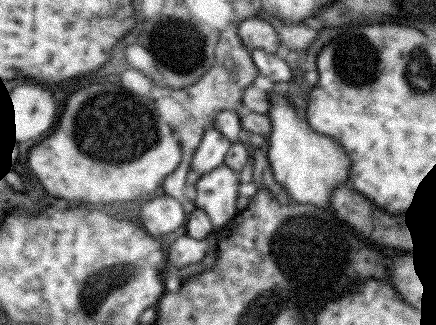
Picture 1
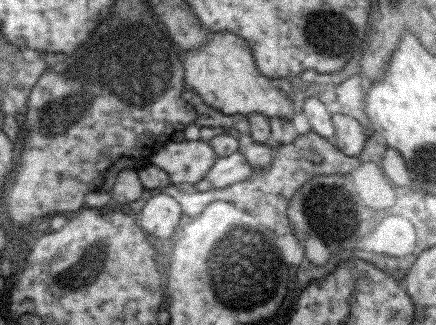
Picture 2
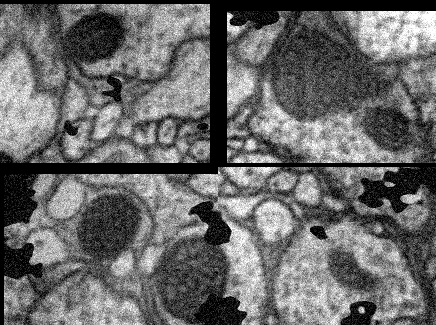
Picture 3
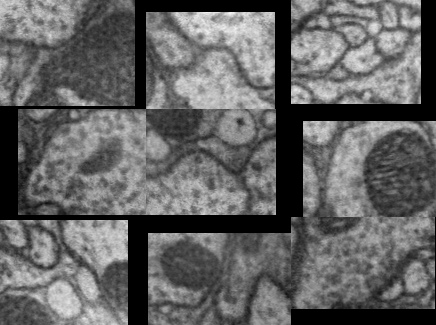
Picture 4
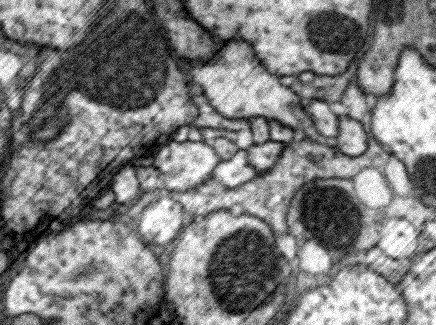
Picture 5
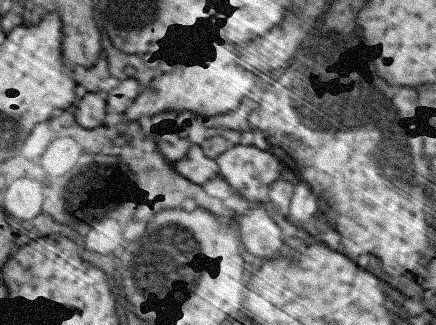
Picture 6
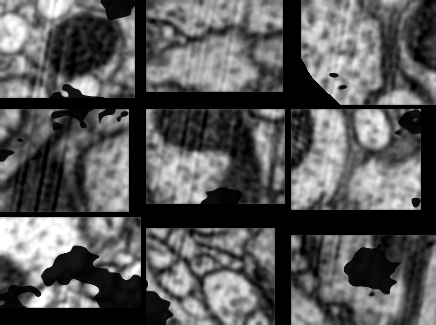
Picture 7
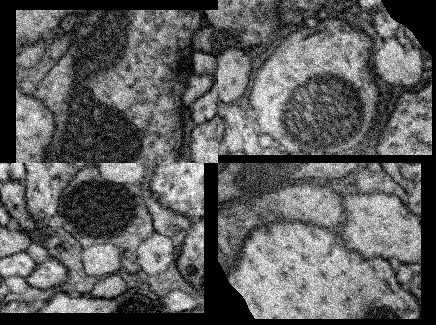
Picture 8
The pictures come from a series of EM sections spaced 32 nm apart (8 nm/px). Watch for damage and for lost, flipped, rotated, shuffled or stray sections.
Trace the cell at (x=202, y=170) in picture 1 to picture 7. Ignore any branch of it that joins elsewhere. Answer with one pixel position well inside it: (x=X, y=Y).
(x=178, y=281)

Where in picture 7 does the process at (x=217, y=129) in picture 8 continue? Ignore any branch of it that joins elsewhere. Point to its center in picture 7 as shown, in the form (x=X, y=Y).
(x=230, y=297)

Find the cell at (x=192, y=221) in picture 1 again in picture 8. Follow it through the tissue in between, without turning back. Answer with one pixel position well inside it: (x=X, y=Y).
(x=202, y=110)

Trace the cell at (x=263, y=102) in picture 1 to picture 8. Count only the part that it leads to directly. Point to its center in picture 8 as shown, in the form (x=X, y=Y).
(x=0, y=213)

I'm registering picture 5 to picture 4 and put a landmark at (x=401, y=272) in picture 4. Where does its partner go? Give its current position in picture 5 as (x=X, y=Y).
(x=112, y=181)

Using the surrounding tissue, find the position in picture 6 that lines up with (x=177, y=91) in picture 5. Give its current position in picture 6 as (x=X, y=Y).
(x=272, y=101)

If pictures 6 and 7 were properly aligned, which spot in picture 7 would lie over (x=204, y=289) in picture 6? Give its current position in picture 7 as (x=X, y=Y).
(x=305, y=166)

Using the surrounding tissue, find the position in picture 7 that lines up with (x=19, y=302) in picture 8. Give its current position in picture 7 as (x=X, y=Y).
(x=111, y=245)

